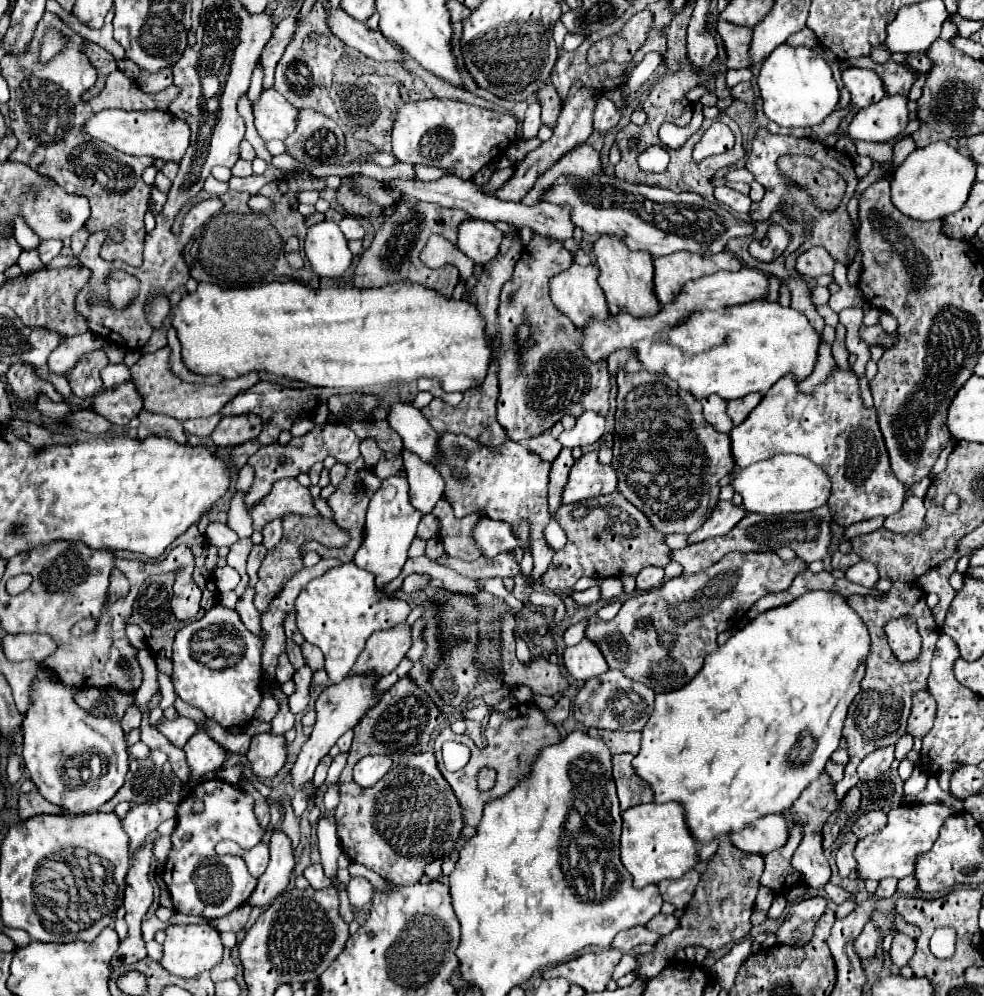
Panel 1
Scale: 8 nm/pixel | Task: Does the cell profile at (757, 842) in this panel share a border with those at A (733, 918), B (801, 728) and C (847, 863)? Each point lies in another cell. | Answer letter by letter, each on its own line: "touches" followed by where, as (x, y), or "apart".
A: touches (741, 848)
B: touches (754, 821)
C: apart

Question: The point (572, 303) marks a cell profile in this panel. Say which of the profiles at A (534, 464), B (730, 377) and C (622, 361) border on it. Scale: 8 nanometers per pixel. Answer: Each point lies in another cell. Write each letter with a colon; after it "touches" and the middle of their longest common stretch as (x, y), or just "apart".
A: apart
B: touches (596, 320)
C: apart

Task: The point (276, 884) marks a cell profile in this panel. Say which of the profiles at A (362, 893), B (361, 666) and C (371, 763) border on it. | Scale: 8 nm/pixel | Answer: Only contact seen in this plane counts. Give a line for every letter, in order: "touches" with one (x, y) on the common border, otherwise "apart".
A: apart
B: apart
C: apart

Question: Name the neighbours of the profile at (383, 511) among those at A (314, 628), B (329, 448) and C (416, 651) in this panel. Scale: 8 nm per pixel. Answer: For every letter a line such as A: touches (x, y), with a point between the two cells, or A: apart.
A: touches (370, 572)
B: apart
C: apart

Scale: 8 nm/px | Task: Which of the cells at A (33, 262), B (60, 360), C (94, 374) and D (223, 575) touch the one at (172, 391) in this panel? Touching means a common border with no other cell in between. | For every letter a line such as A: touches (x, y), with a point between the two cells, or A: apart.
A: apart
B: apart
C: apart
D: apart

